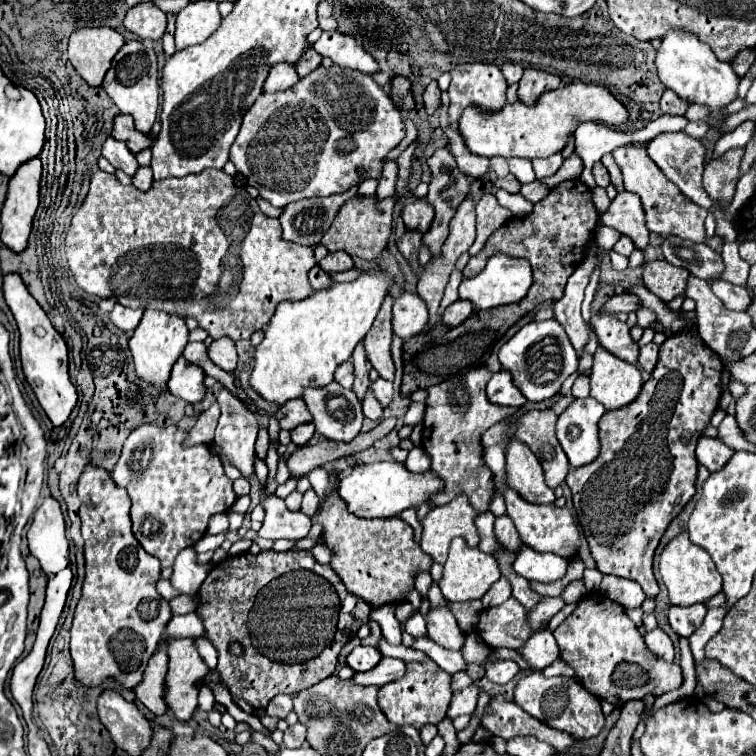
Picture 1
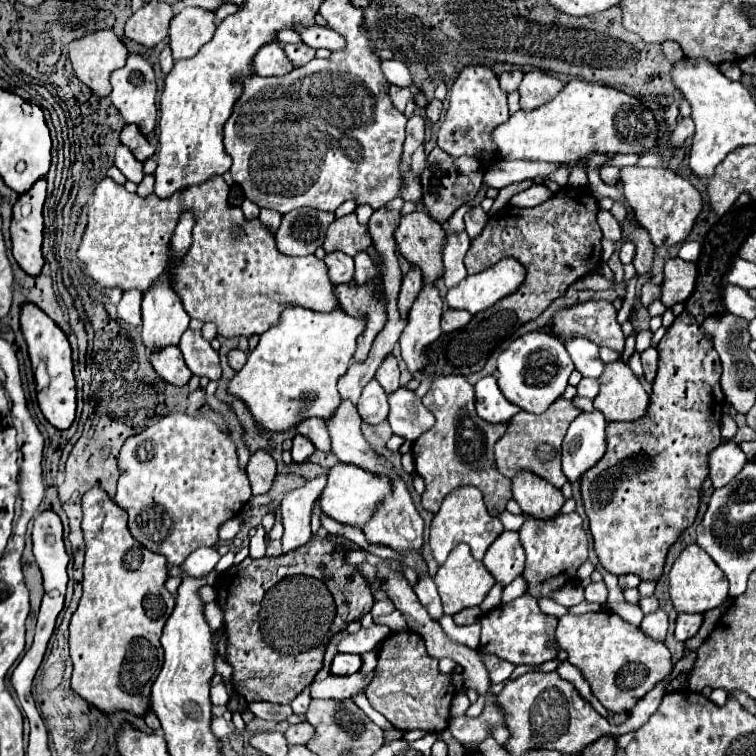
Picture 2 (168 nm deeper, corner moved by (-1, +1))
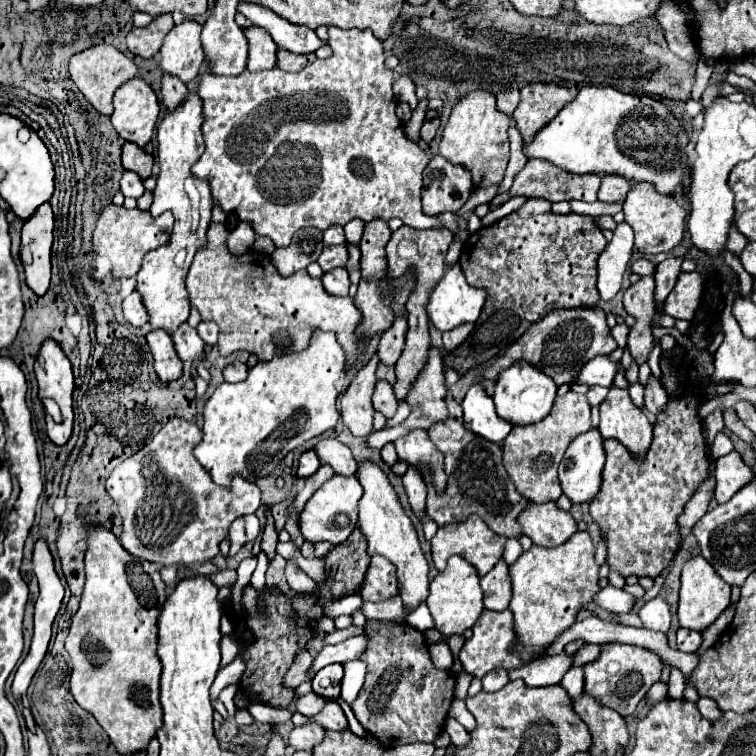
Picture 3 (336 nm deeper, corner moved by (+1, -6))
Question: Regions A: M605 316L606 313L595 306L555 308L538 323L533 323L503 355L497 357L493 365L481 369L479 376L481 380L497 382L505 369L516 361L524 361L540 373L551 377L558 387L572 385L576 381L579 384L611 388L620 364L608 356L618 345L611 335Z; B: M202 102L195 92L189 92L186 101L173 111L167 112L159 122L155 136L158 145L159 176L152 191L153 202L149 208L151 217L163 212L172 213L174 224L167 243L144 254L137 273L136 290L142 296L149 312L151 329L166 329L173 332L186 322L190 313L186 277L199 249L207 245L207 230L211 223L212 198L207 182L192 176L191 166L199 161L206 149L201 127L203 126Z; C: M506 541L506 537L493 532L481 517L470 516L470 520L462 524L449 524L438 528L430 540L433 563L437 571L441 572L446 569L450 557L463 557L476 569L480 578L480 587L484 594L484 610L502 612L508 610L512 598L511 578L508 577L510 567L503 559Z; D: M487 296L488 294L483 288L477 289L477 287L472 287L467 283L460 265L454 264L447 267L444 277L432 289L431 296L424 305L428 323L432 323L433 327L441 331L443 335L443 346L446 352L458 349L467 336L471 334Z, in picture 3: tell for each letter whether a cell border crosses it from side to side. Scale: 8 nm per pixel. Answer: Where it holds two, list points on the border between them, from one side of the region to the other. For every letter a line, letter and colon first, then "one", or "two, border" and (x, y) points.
A: two, border (607, 356), (602, 354), (594, 356), (579, 371), (575, 380)
B: one
C: two, border (502, 558), (489, 572), (480, 578)
D: two, border (473, 323), (466, 322), (442, 333)

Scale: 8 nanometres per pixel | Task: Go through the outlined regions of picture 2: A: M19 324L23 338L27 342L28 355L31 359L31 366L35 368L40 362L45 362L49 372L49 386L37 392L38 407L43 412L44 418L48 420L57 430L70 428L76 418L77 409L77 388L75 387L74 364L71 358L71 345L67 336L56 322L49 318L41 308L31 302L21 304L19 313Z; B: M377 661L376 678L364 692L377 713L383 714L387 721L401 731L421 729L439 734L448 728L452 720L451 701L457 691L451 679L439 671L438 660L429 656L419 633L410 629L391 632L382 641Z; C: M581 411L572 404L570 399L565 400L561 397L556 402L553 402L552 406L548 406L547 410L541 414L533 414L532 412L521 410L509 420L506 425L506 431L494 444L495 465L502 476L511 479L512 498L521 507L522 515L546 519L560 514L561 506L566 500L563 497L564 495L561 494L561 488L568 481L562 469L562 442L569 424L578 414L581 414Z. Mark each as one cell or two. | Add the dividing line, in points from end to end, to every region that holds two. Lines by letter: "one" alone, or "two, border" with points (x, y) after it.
A: one
B: one
C: two, border (511, 479), (519, 469), (531, 469), (560, 489)

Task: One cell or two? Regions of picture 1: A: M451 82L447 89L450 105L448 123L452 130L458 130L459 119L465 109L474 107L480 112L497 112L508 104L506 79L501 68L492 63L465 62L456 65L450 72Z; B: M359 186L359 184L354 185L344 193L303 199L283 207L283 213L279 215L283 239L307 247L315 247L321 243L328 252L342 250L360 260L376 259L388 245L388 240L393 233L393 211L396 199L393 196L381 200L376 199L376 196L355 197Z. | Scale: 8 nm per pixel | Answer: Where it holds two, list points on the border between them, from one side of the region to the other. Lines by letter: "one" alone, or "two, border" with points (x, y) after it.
A: one
B: two, border (354, 196), (337, 211), (320, 242)

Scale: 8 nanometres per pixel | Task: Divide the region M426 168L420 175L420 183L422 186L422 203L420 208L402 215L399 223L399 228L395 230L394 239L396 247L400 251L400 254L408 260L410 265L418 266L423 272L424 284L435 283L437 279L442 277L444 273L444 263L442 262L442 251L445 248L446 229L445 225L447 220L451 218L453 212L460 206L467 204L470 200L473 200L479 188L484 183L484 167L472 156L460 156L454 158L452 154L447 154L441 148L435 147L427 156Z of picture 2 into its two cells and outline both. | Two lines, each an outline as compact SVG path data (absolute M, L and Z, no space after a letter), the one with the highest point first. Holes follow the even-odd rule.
M435 147L427 156L426 168L420 175L422 186L421 206L426 209L433 220L439 222L442 226L446 225L447 220L451 218L453 212L460 206L473 200L479 188L484 183L484 167L472 156L460 156L454 158L452 154L447 154L441 148Z
M420 207L414 212L402 215L399 228L395 230L394 239L400 254L408 260L410 265L418 266L423 272L424 284L435 283L444 273L442 251L445 248L445 226L436 222L426 209Z

